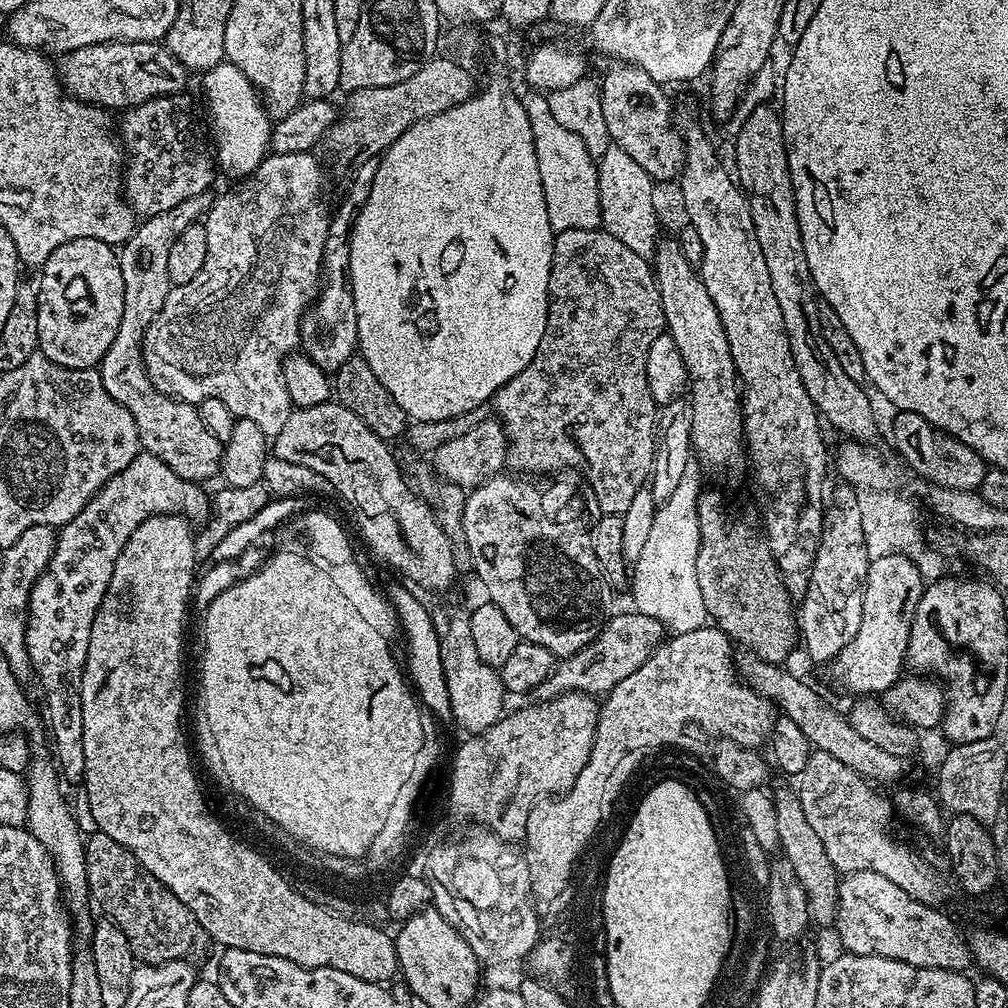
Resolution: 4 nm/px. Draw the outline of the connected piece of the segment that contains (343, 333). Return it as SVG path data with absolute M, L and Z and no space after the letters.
M367 160L355 165L352 181L348 184L348 193L344 201L331 213L328 221L328 233L324 243L324 253L320 262L320 287L314 303L305 312L300 322L299 347L303 355L309 356L320 369L335 374L344 362L357 351L356 347L356 315L352 301L352 289L348 286L350 257L348 254L348 237L352 234L352 226L356 213L366 202L370 194L370 186L374 182L376 160Z

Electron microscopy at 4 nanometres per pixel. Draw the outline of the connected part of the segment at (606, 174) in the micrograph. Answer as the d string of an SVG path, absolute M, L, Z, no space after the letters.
M609 143L605 154L597 159L597 172L601 229L640 257L649 259L660 238L660 227L652 203L653 178L613 143Z

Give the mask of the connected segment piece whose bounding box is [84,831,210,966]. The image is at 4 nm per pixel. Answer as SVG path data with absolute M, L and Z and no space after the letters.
M97 831L87 837L84 845L84 857L86 858L86 874L88 875L88 895L93 905L97 904L101 908L103 915L107 919L114 922L114 926L118 926L118 930L126 936L126 942L130 942L130 950L135 954L137 961L144 966L159 966L162 964L173 964L174 962L182 962L183 964L199 965L199 960L204 960L208 956L208 947L210 941L208 932L199 922L196 917L184 907L182 902L178 902L178 898L169 890L162 882L158 882L158 878L151 876L140 863L134 858L134 854L130 854L130 850L126 850L118 842L114 842L114 838L110 838L105 832Z

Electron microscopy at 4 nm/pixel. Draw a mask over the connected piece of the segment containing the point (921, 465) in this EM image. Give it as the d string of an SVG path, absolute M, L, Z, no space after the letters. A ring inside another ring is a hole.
M897 411L892 420L892 440L896 443L899 459L909 469L912 468L928 480L929 485L946 486L950 490L977 491L984 481L986 465L984 459L974 450L970 450L958 438L936 428L926 418L913 412ZM912 467L912 468L911 468Z

